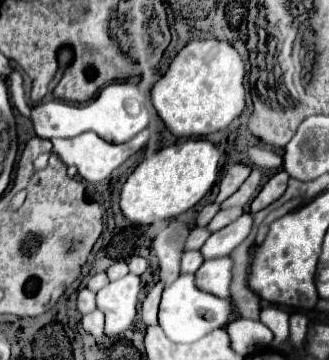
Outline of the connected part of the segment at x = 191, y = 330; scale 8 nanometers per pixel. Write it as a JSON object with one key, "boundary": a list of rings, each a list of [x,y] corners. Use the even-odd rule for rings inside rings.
{"boundary":[[[180,275],[162,293],[158,323],[162,325],[162,331],[166,333],[166,337],[170,337],[170,341],[174,341],[174,343],[194,343],[194,341],[198,341],[200,337],[204,337],[206,333],[212,331],[208,321],[220,323],[220,307],[222,307],[222,299],[200,291],[194,285],[194,275]]]}

